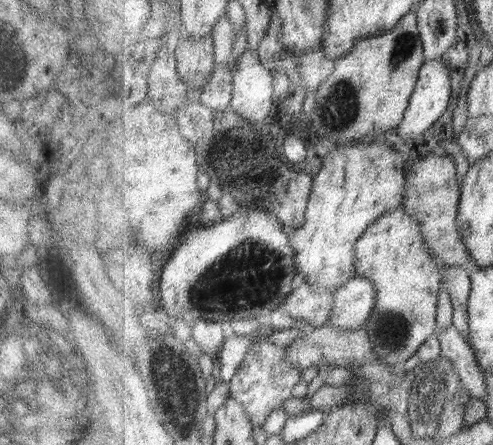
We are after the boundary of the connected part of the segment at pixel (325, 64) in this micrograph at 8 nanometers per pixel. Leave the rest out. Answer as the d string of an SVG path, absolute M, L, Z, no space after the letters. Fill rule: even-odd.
M319 48L315 52L305 54L305 56L299 60L299 65L301 65L302 78L307 82L304 84L306 90L309 92L317 92L320 84L330 74L335 72L335 64L337 64L337 61L327 59L325 50L322 48Z

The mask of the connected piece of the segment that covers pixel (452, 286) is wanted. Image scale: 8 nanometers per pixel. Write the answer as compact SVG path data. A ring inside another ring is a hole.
M449 267L442 272L444 290L451 295L454 304L453 326L465 336L469 332L468 302L472 287L471 270L466 267Z

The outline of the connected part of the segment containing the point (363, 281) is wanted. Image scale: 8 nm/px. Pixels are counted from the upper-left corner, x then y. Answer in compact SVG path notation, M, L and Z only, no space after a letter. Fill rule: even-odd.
M356 276L334 292L328 323L340 330L363 328L370 319L376 290L370 278Z

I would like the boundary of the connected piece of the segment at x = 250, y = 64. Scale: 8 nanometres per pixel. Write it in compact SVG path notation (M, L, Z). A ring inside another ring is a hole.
M248 47L236 62L234 75L234 93L231 108L242 117L252 123L269 122L269 116L273 113L273 106L276 104L276 93L274 92L274 76L260 60L257 51L251 51Z

